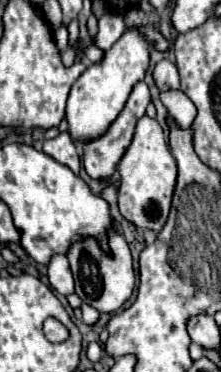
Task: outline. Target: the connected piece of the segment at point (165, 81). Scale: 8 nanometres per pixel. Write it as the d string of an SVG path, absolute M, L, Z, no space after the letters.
M161 59L155 67L155 83L157 83L159 91L163 91L163 89L181 89L177 65L171 63L169 59Z

